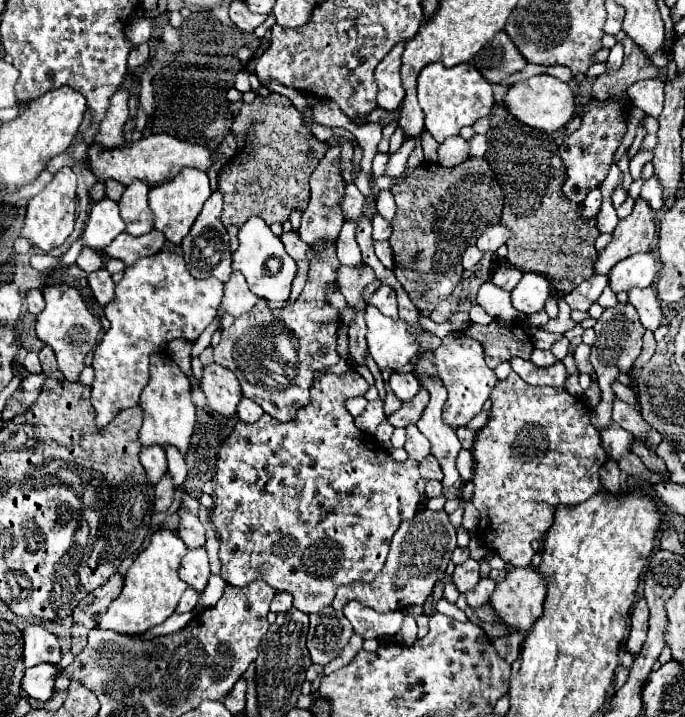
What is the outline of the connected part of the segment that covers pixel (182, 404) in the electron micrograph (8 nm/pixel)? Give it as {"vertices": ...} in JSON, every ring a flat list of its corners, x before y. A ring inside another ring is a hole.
{"vertices":[[166,355,150,357,150,381,140,395,140,407,144,413,144,423,140,429,140,445,142,447,158,445,162,449,172,445,182,455,186,455,196,423,196,407,190,399,190,385,186,375]]}

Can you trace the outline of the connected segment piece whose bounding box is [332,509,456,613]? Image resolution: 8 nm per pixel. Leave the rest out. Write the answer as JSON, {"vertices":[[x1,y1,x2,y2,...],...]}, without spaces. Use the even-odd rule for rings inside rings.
{"vertices":[[422,509,416,513,412,521,404,521,394,533,386,565,376,575,376,579,372,583,350,583,340,587,336,591,332,607,342,609,350,599,356,599,380,613,400,611,410,605,424,605,440,573,446,571,446,565,454,549,456,549,456,529,450,523,448,515,444,511]]}

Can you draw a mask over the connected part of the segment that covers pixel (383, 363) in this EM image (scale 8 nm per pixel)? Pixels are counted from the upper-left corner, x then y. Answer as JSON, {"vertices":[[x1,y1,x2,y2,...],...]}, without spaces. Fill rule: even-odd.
{"vertices":[[370,305,366,309,366,327,368,353,380,371,398,371,418,355,418,339,408,331,402,319,390,321,390,317]]}

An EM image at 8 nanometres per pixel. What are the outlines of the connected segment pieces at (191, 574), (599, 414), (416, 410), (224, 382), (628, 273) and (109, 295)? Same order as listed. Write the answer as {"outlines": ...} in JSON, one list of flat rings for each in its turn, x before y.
{"outlines":[[[190,549,186,553,186,557,180,563,180,571,178,571,180,579,186,581,194,591,204,591,206,583,208,583,208,575,210,575,210,565,208,565,208,555,206,549]],[[618,303,614,309,606,309,602,313,602,317,596,321,594,325,596,331,596,341,592,345,592,353,590,353,590,363,594,367,598,385,602,389,602,401,592,409,592,423,596,429,604,429,606,425,612,423,612,401,614,401,614,391,612,391,612,383,618,381,620,373,630,373,634,359,640,355,642,351,642,335,644,335,644,327,640,325,638,313,632,305,622,305]],[[420,389,412,401,402,403,402,407,392,417,388,417,388,423,394,427,408,427,408,425,416,423,420,419,420,413,428,405,428,399,430,399,430,395,424,389]],[[212,363,210,367,204,367,200,385,206,395,208,407,212,411,216,411,224,417,236,415,236,405,242,397,242,391,240,391,240,383,228,369,224,369,222,365,216,365,216,363]],[[636,253,616,263,608,273,608,285,614,293,630,291,634,287,650,287,656,277,656,263,652,253]],[[98,269,88,275,88,285,96,297,96,301,104,307,114,299,114,281,106,269]]]}

